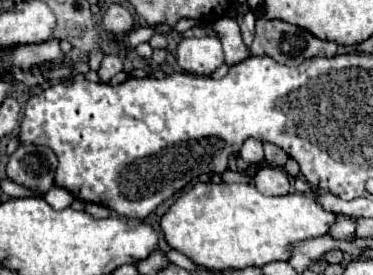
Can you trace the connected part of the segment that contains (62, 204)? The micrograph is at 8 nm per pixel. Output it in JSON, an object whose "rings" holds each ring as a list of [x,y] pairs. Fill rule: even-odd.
{"rings":[[[53,186],[53,188],[45,194],[45,200],[47,200],[55,210],[63,210],[63,208],[69,208],[75,198],[73,198],[73,194],[69,194],[69,190],[65,190],[65,188],[61,188],[61,186]]]}

